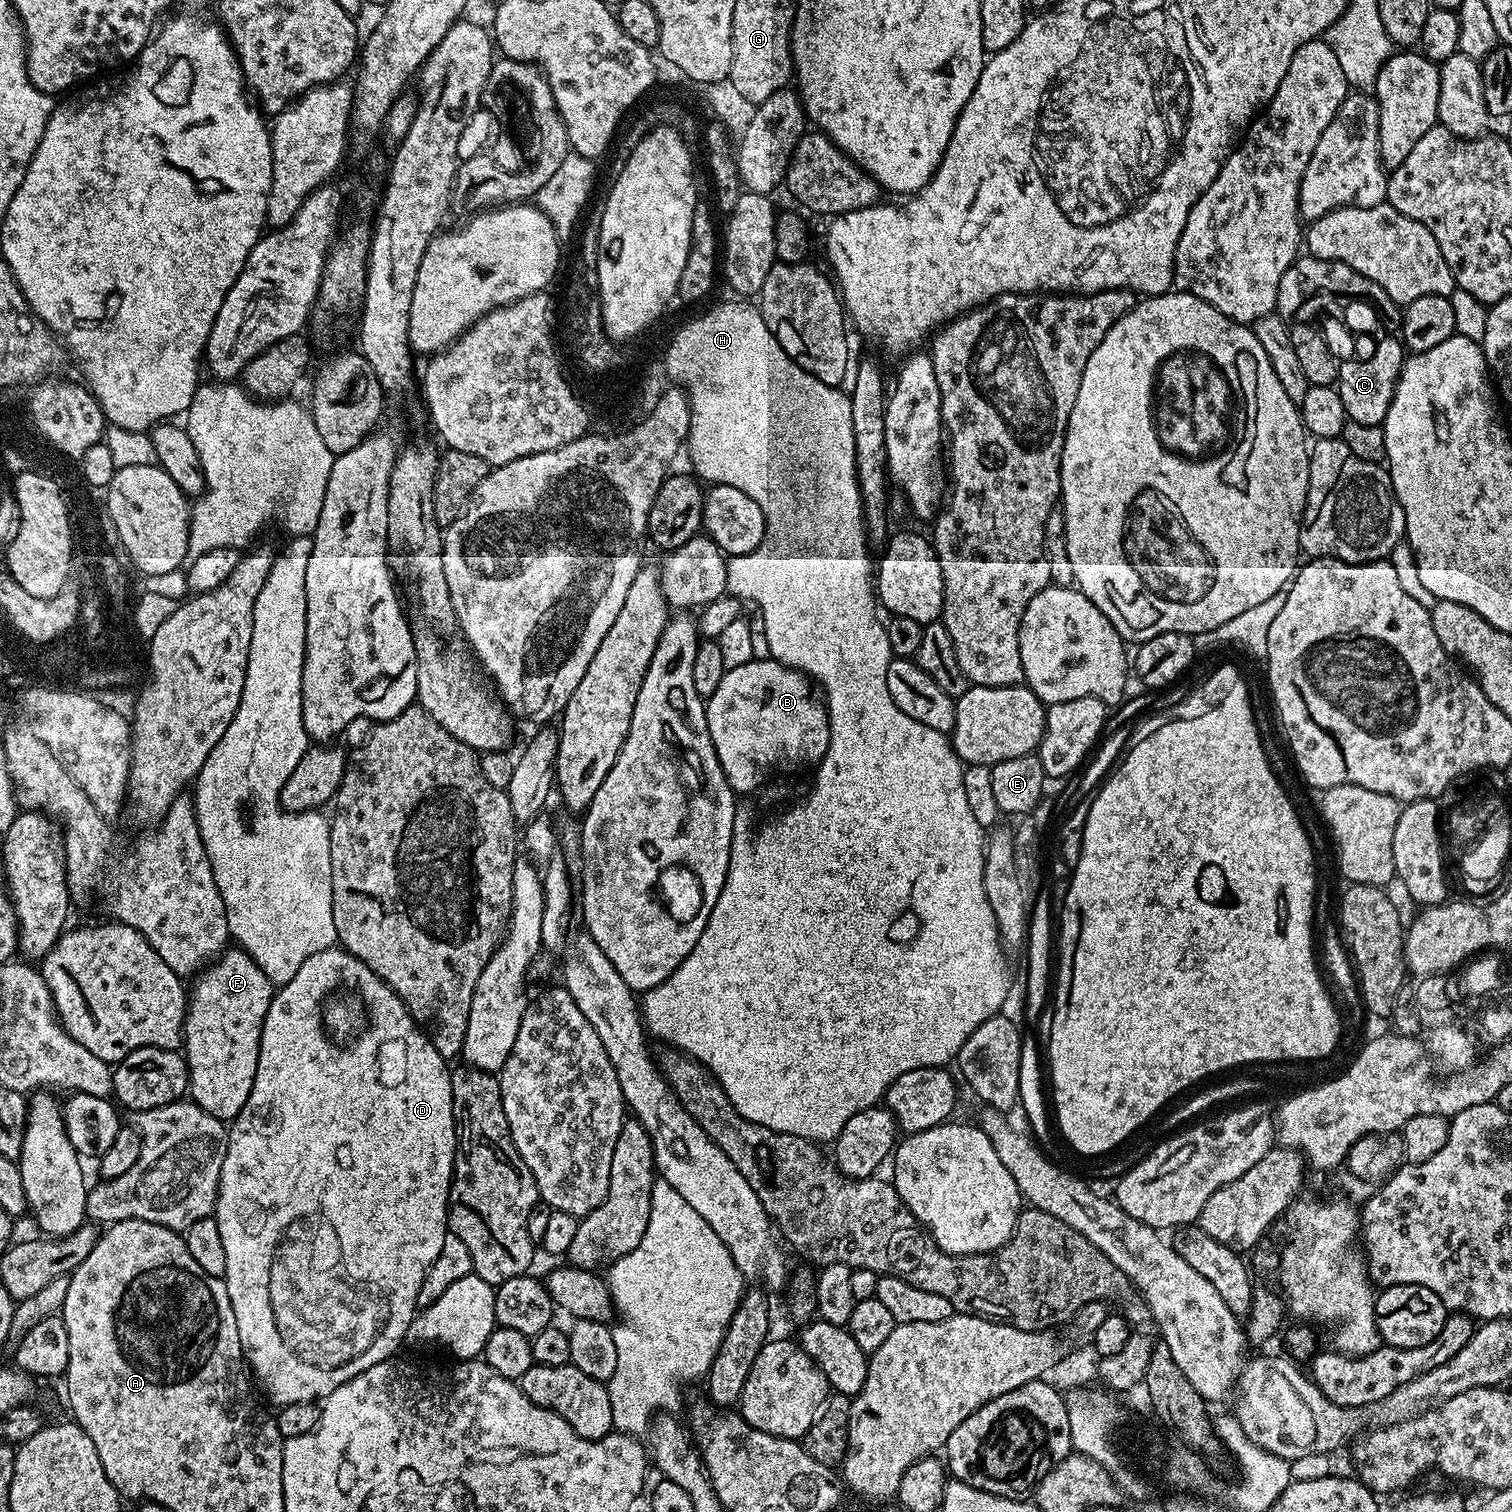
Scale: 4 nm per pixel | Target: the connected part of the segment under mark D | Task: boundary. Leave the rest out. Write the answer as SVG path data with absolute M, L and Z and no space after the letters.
M329 946L317 952L316 955L310 957L298 971L291 973L291 975L289 975L285 980L288 981L286 981L285 984L281 986L281 988L279 985L279 987L273 991L272 1001L266 1010L266 1018L264 1019L262 1034L260 1035L260 1057L258 1058L258 1066L256 1067L256 1077L252 1083L252 1093L249 1094L248 1101L246 1102L244 1109L240 1111L238 1115L236 1115L235 1120L231 1121L230 1131L226 1136L226 1147L228 1146L228 1149L225 1147L222 1152L223 1160L221 1162L220 1183L217 1186L217 1196L214 1211L216 1233L220 1239L222 1281L224 1280L224 1288L226 1291L228 1291L228 1304L230 1307L232 1307L232 1320L234 1323L236 1323L236 1336L238 1339L240 1339L240 1348L242 1351L244 1351L244 1356L246 1359L248 1359L248 1364L250 1367L252 1367L252 1372L254 1375L256 1375L257 1382L260 1383L262 1387L264 1387L265 1394L268 1395L274 1403L276 1403L276 1406L287 1406L293 1404L294 1402L306 1402L307 1400L313 1402L319 1401L321 1398L328 1397L330 1393L332 1393L338 1386L342 1386L346 1382L350 1382L354 1379L354 1377L356 1377L356 1375L350 1372L350 1370L340 1370L340 1372L320 1372L320 1370L314 1370L314 1306L268 1306L268 1300L266 1300L266 1290L264 1290L262 1286L274 1286L274 1284L262 1284L262 1282L264 1282L264 1270L266 1270L266 1274L272 1274L272 1280L276 1280L276 1274L278 1274L278 1272L276 1272L278 1264L272 1264L272 1272L270 1272L270 1268L266 1268L266 1260L268 1260L270 1244L274 1242L274 1238L276 1238L278 1234L282 1236L282 1232L278 1230L278 1228L280 1228L280 1224L282 1224L286 1230L290 1230L290 1232L292 1232L292 1290L308 1290L308 1274L306 1274L306 1268L308 1268L308 1266L306 1266L306 1260L302 1258L302 1254L304 1254L304 1252L302 1252L302 1244L306 1244L306 1240L308 1240L308 1238L300 1238L300 1236L308 1236L308 1224L294 1224L294 1222L298 1222L296 1214L304 1214L304 1212L316 1210L318 1206L320 1206L320 1208L324 1210L324 1214L326 1214L326 1216L332 1220L334 1228L338 1228L338 1230L340 1230L340 1236L342 1236L344 1244L346 1244L348 1248L354 1248L354 1250L358 1252L358 1262L354 1262L354 1264L362 1266L362 1270L368 1274L368 1278L370 1278L370 1280L372 1280L376 1286L380 1286L380 1288L384 1290L386 1308L388 1308L388 1310L392 1310L392 1320L372 1320L372 1322L366 1322L366 1324L362 1322L362 1326L360 1326L360 1332L362 1332L362 1334L358 1334L358 1336L354 1338L354 1352L358 1352L360 1348L362 1348L362 1352L364 1352L364 1356L360 1358L360 1366L358 1366L358 1374L362 1374L366 1370L370 1370L372 1367L374 1367L375 1364L380 1364L384 1360L389 1359L389 1357L393 1355L391 1352L399 1346L400 1339L402 1339L404 1335L406 1337L409 1335L410 1325L414 1319L414 1313L418 1308L416 1303L416 1295L422 1286L422 1278L426 1274L428 1267L430 1267L430 1265L432 1265L434 1262L434 1258L438 1258L438 1254L444 1249L444 1238L446 1235L446 1225L448 1222L448 1190L454 1175L456 1138L458 1135L458 1124L454 1119L454 1109L452 1107L452 1082L450 1079L450 1072L449 1069L444 1069L444 1064L446 1064L445 1057L441 1056L440 1052L434 1047L431 1040L428 1039L424 1029L421 1028L420 1025L412 1019L412 1015L408 1013L406 1006L401 1002L401 1000L399 1000L399 998L397 998L394 993L391 993L388 996L388 1012L384 1012L384 1014L380 1014L380 1016L378 1016L378 1020L376 1020L376 1026L374 1026L374 1028L364 1028L364 1026L362 1026L362 1022L370 1022L370 1018L362 1018L362 1016L364 1016L364 1012L368 1010L368 1006L370 1006L370 1004L374 1004L374 1002L370 1002L370 1000L374 1000L374 988L376 988L376 983L380 979L376 977L375 974L373 974L371 970L368 969L367 966L358 959L358 957L352 956L349 954L349 952L344 951L343 947Z

